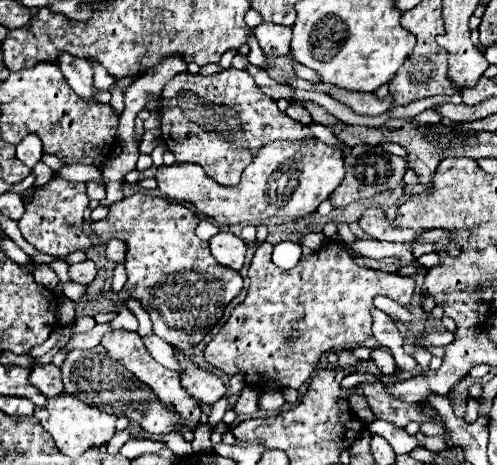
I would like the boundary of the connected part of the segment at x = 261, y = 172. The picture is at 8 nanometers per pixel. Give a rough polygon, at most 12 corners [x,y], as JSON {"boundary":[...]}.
{"boundary":[[319,140],[271,142],[233,188],[157,170],[163,196],[217,224],[303,218],[343,182]]}

